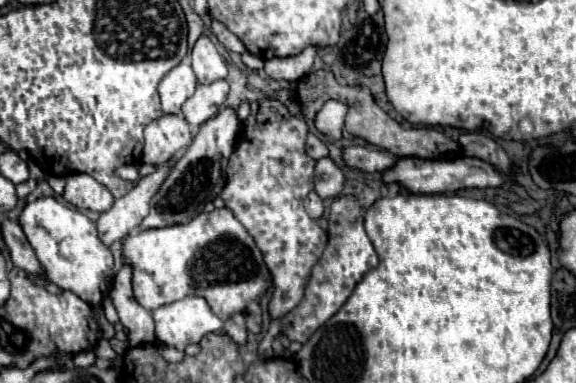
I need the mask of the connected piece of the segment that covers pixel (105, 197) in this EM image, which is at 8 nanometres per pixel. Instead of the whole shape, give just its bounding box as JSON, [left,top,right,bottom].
[64,173,114,211]

